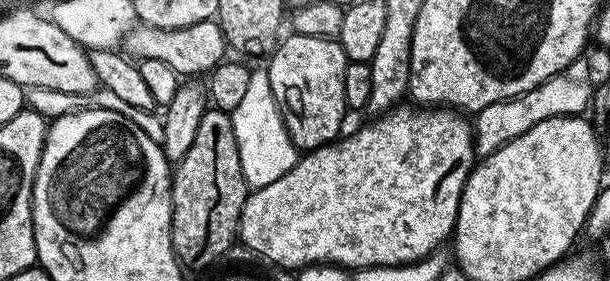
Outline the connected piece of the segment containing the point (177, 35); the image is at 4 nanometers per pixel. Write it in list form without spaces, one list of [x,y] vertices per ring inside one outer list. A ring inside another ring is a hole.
[[[217,19],[196,22],[196,26],[184,26],[180,30],[164,30],[139,23],[126,33],[124,48],[135,61],[159,60],[172,66],[172,70],[182,78],[198,78],[194,76],[209,74],[217,64],[222,63],[228,52],[227,42]]]

